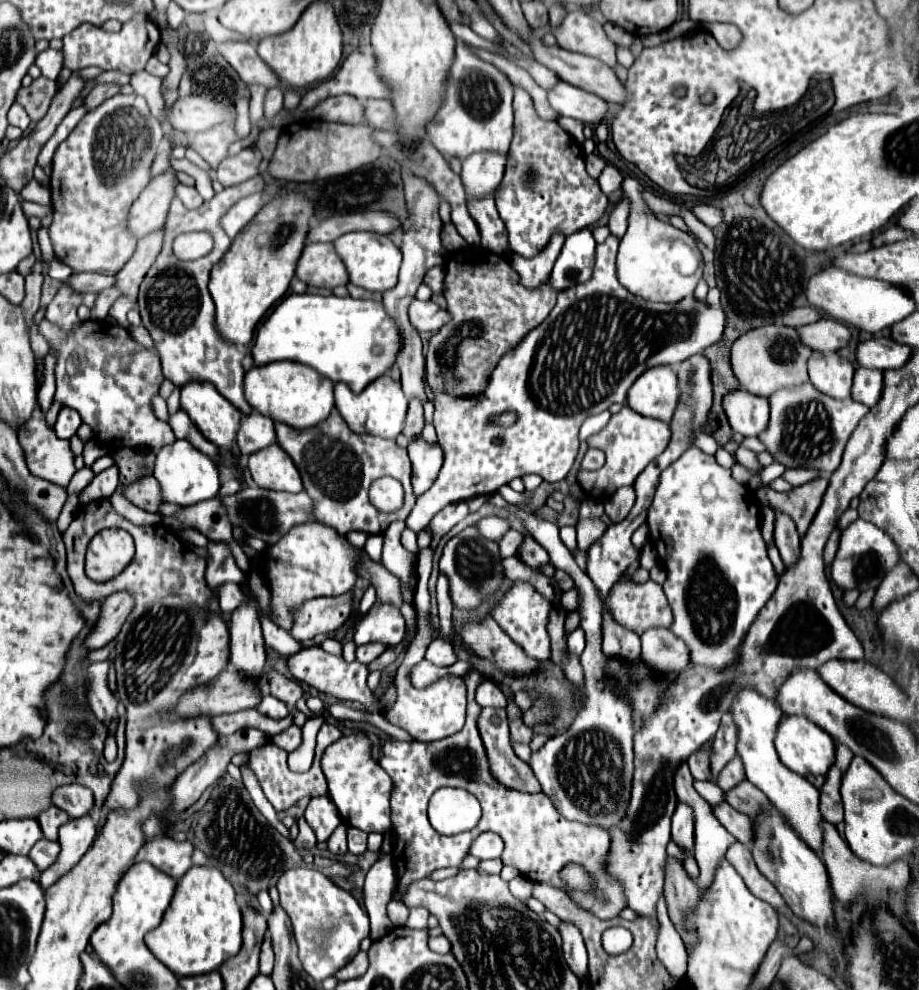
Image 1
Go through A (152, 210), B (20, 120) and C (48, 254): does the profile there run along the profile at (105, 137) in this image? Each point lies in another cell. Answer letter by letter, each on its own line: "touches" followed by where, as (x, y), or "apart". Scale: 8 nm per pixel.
A: touches (128, 213)
B: apart
C: touches (51, 242)

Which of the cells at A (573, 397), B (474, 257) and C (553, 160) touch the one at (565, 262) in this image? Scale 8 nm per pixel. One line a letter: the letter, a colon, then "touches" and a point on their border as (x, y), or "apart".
A: touches (591, 272)
B: touches (552, 285)
C: touches (579, 229)

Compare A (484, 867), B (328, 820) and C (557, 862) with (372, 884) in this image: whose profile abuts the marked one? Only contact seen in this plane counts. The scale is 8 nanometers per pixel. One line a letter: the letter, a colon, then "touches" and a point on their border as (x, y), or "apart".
A: apart
B: apart
C: touches (395, 873)

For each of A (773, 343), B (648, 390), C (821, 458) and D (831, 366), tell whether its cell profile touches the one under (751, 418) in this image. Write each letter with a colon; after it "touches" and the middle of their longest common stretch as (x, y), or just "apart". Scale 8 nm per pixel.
A: touches (753, 393)
B: apart
C: touches (768, 418)
D: apart

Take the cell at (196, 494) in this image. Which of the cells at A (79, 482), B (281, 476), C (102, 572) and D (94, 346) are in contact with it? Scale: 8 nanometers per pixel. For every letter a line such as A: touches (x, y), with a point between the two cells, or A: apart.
A: apart
B: apart
C: apart
D: touches (165, 445)

